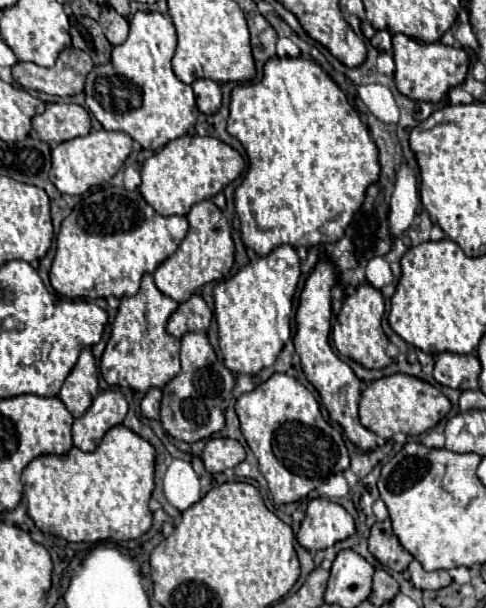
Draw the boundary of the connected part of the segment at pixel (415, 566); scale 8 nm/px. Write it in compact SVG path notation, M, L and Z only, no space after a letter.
M413 560L409 564L409 574L411 574L411 582L419 590L441 590L451 584L451 576L447 574L447 570L427 572L427 570L423 570L423 566L417 560Z

